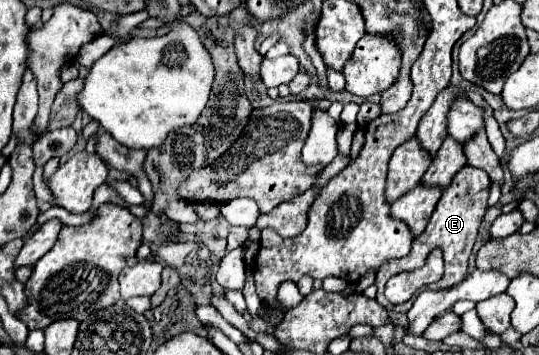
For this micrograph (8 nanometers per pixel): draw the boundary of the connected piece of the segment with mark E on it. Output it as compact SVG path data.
M465 165L455 177L453 177L453 181L451 181L451 185L443 191L443 195L441 195L441 199L439 199L439 203L437 203L437 207L435 207L435 211L433 211L433 217L431 217L431 221L429 221L429 225L427 225L427 229L421 233L421 237L417 237L415 241L413 241L413 247L411 247L411 251L409 251L409 255L403 257L403 259L395 259L395 261L389 261L389 263L385 263L381 269L379 269L379 273L377 273L377 277L375 277L375 285L377 285L377 289L379 289L379 293L377 293L377 301L387 309L387 311L395 311L401 313L407 313L413 305L414 300L412 300L412 304L401 304L401 306L394 305L393 303L389 303L387 301L387 297L383 295L383 289L385 289L385 285L393 275L399 275L399 273L403 273L403 271L413 271L413 269L417 269L417 267L423 267L423 263L425 263L425 259L427 259L427 255L433 251L433 249L441 249L443 251L443 259L445 259L445 275L443 275L443 279L437 283L437 287L431 290L443 290L449 289L449 287L453 287L453 285L457 285L457 283L461 283L461 279L465 279L465 275L467 275L467 263L469 263L469 255L471 255L471 249L473 249L473 245L475 245L475 237L477 237L477 229L479 229L479 225L481 225L481 221L483 221L483 217L485 217L485 211L487 211L487 199L489 199L489 187L491 187L491 179L489 179L489 175L485 173L485 171L481 171L481 169L475 169L475 167L471 167L471 165Z

